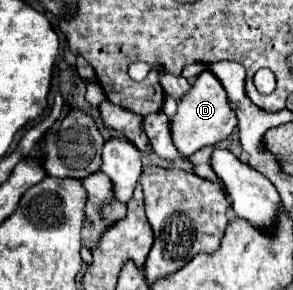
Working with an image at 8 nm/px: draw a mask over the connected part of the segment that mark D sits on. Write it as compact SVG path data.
M203 71L197 81L193 83L191 91L187 93L185 101L181 101L175 119L171 121L171 135L173 135L173 145L183 153L183 155L193 155L195 151L215 145L223 141L225 137L231 135L231 131L237 127L237 115L233 107L229 105L227 93L221 85L221 81L211 73Z

